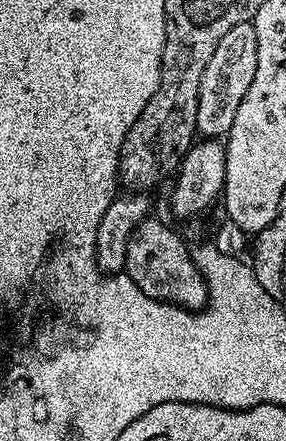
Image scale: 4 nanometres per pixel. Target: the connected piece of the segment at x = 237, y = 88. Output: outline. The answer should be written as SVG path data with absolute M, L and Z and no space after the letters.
M254 22L233 25L225 37L221 37L213 57L209 57L209 65L205 65L205 74L201 76L201 93L197 93L197 125L196 132L205 139L222 140L233 129L233 121L237 118L237 108L245 93L249 93L249 85L253 85L253 73L257 73L257 33Z

